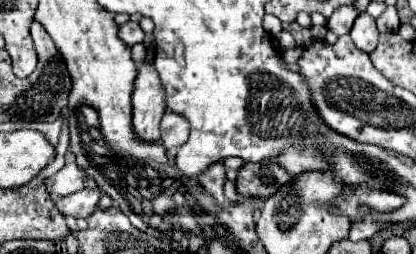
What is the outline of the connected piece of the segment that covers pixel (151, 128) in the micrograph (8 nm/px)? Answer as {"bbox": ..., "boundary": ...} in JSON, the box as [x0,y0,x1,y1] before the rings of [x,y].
{"bbox":[131,62,165,142],"boundary":[[[143,62],[139,66],[133,90],[131,126],[135,136],[145,142],[159,142],[159,122],[163,114],[165,114],[163,86],[159,86],[159,76],[155,74],[155,66]]]}

